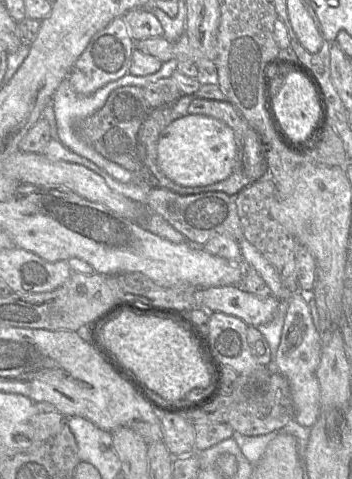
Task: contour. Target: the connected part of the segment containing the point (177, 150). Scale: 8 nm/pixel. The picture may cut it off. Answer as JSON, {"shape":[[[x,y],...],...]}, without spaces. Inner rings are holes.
{"shape":[[[191,114],[171,122],[157,142],[157,164],[171,181],[185,187],[202,187],[227,179],[237,158],[237,136],[224,122]]]}

